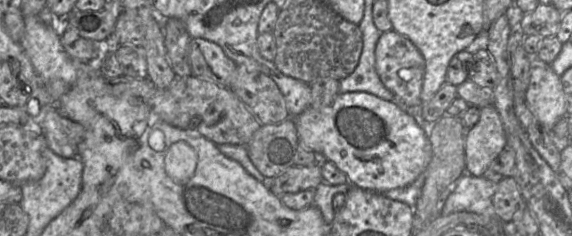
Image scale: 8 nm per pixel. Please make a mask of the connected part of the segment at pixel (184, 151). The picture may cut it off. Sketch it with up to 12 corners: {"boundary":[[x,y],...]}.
{"boundary":[[188,143],[172,144],[165,169],[177,183],[194,174],[198,157]]}

